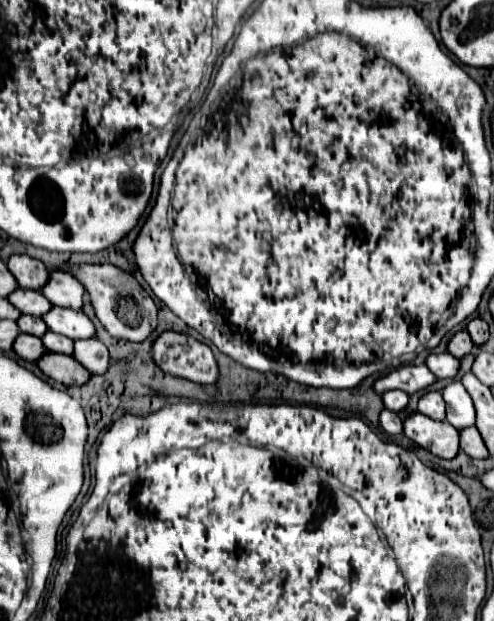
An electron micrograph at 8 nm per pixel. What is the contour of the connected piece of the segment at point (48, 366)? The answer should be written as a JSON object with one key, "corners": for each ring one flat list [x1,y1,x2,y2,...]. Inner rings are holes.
{"corners":[[45,351,43,357,37,359,37,367,51,379,65,385,83,385,89,379,89,371,83,369,71,355]]}

